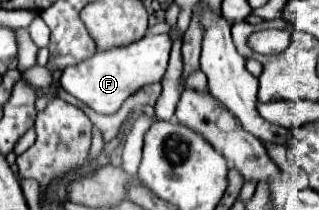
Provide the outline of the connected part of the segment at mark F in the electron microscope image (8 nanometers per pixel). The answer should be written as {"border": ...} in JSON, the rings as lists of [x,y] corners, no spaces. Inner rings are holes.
{"border":[[[145,35],[143,39],[131,43],[129,47],[97,51],[93,57],[85,59],[79,65],[67,67],[61,75],[61,87],[65,93],[79,99],[83,105],[101,115],[113,115],[123,105],[123,101],[133,95],[137,89],[149,83],[161,81],[167,71],[171,51],[171,37],[163,35]]]}

